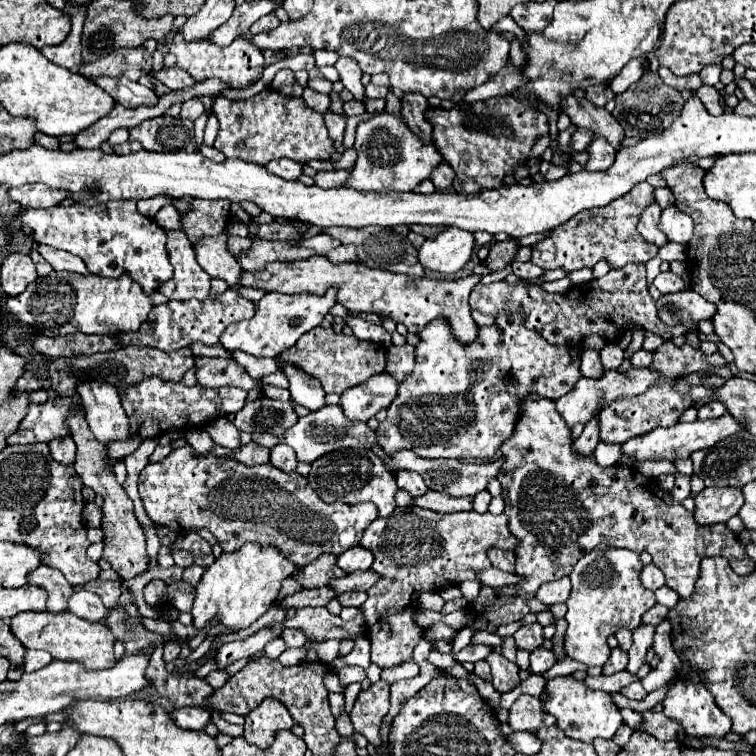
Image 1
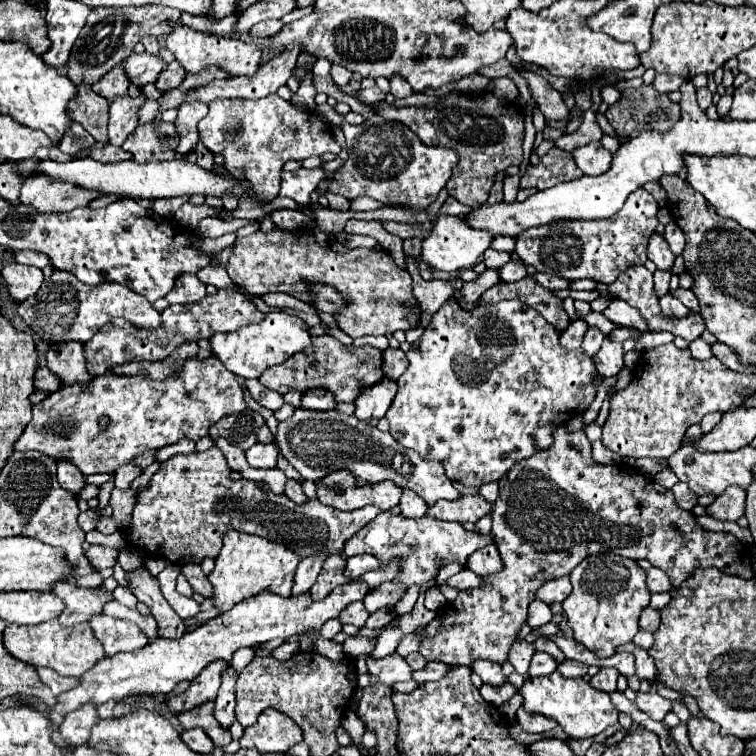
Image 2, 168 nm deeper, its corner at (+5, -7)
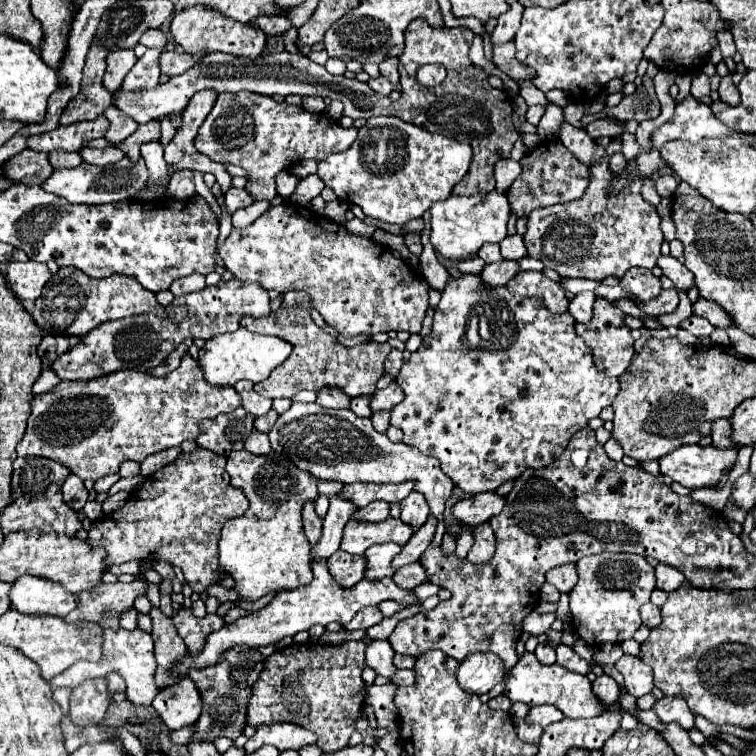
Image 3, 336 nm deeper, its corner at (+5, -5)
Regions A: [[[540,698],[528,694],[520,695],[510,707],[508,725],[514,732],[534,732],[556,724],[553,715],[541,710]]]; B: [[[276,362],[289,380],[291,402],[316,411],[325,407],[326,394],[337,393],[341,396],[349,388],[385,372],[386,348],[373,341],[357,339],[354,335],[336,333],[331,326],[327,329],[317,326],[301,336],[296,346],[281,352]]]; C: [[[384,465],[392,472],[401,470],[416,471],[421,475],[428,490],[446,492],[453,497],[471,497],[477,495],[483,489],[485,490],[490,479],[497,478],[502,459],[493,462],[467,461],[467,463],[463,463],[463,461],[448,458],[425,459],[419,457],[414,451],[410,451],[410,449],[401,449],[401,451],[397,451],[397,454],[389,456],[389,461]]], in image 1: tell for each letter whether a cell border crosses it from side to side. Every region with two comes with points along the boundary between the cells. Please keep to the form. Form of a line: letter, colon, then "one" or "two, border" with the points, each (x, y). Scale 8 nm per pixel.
A: one
B: two, border (283, 368), (286, 364), (292, 365), (310, 374), (321, 383), (326, 393)
C: one

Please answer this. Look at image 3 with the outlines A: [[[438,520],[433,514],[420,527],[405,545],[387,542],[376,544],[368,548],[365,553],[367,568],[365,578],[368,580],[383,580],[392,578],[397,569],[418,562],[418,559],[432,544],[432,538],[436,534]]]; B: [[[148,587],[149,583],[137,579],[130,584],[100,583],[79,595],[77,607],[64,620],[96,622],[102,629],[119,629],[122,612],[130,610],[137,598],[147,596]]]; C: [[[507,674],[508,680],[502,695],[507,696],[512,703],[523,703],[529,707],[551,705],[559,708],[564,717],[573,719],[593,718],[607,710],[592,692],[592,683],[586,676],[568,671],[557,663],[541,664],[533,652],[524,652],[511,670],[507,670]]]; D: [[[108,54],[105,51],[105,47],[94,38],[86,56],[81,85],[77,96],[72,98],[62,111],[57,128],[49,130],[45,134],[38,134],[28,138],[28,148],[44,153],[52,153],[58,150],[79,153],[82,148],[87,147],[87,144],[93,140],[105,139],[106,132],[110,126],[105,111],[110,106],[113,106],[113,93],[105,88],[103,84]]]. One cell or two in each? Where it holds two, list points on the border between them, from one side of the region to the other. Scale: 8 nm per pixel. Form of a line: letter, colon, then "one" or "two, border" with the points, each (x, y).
A: two, border (403, 545), (391, 561), (391, 565), (396, 569)
B: one
C: one
D: two, border (104, 115), (102, 114), (94, 119), (59, 125)

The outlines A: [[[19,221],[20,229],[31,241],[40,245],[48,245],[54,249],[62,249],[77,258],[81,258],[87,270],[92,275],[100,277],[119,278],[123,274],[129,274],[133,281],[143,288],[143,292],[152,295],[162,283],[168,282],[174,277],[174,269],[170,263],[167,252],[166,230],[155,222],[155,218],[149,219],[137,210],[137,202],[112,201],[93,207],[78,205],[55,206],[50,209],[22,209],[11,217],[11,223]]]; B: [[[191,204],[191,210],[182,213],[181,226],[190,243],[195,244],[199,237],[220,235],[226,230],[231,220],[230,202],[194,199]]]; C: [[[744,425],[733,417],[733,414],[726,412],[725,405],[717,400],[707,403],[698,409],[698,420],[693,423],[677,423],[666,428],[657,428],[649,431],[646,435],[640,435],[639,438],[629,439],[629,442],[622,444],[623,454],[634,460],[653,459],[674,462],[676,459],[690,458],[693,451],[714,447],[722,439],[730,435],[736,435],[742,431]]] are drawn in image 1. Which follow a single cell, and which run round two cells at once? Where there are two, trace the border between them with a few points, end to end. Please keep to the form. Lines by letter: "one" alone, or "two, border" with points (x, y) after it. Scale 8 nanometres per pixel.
A: one
B: one
C: two, border (726, 412), (715, 418), (698, 420)

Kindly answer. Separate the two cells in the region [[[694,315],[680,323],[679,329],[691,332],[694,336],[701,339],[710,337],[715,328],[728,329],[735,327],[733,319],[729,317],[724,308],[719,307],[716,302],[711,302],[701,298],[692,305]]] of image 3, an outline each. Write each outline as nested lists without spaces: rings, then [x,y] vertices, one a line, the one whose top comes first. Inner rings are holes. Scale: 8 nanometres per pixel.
[[[701,298],[692,305],[694,315],[708,320],[715,328],[728,329],[735,327],[733,319],[729,317],[728,312],[724,308],[719,307],[716,302],[711,302],[705,298]]]
[[[692,315],[690,318],[687,318],[687,320],[680,323],[679,329],[691,332],[691,334],[698,337],[698,339],[701,339],[702,337],[710,337],[710,334],[714,332],[715,327],[712,326],[712,324],[709,324],[708,320]]]

